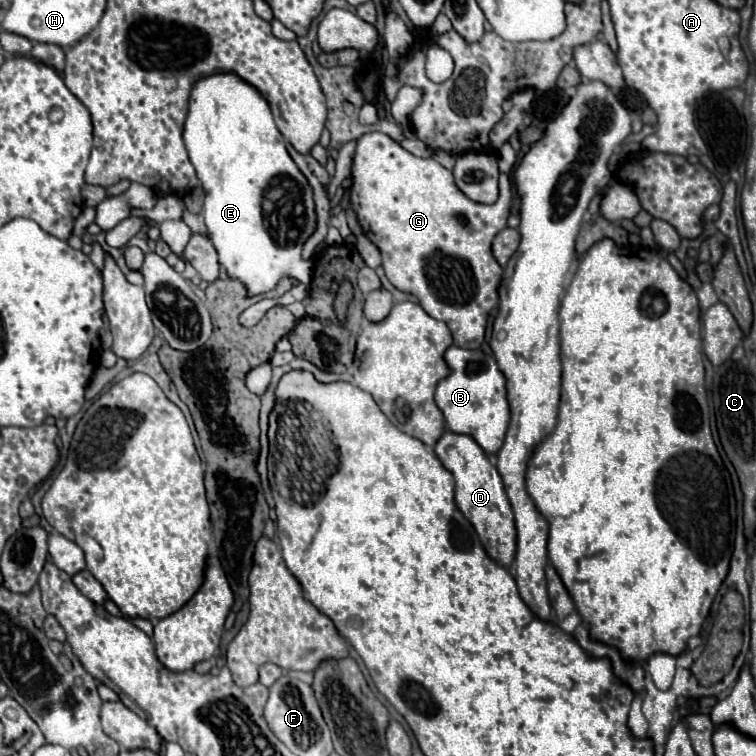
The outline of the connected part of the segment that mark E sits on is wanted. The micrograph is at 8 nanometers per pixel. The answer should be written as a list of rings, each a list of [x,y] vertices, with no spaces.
[[[220,73],[194,83],[188,105],[184,143],[206,193],[202,213],[220,265],[228,277],[242,281],[248,297],[272,291],[282,277],[296,279],[308,287],[313,278],[314,262],[302,259],[302,245],[316,231],[312,187],[288,155],[284,137],[276,129],[266,99],[234,73]]]

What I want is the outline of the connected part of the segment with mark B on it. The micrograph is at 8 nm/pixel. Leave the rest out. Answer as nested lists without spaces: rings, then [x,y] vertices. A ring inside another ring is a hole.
[[[450,345],[444,353],[450,375],[440,379],[436,387],[436,405],[444,413],[446,425],[454,433],[464,433],[476,439],[486,453],[498,453],[504,443],[504,429],[508,429],[511,413],[506,399],[504,373],[500,373],[496,359],[482,349],[462,349]]]

